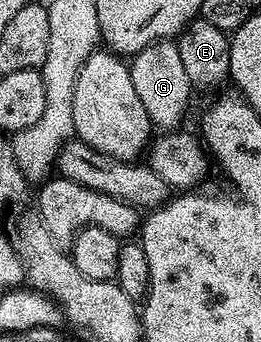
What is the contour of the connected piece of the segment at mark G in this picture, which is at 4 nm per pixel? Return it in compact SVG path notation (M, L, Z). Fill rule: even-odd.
M164 38L153 44L146 44L140 52L134 53L129 67L137 96L141 98L141 104L145 106L152 125L159 130L178 129L187 112L187 103L193 95L189 74L185 72L185 65L181 62L178 43L174 39Z

